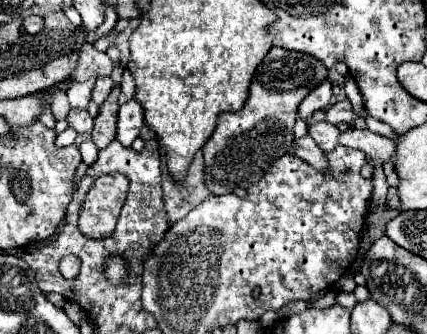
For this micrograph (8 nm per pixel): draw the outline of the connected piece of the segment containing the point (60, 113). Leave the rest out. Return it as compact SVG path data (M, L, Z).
M57 92L53 97L51 109L54 118L56 121L64 120L71 109L67 95L63 92Z

